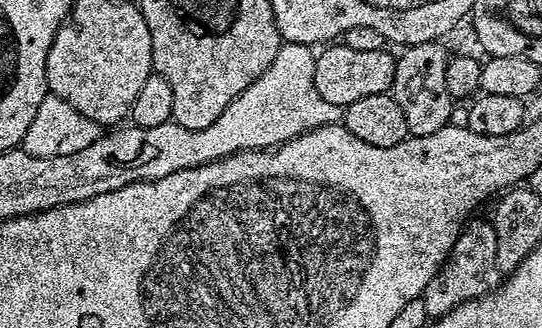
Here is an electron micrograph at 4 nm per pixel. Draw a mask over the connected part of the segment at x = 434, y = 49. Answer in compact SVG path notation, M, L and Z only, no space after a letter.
M443 41L427 42L405 46L399 51L394 68L394 80L390 91L398 109L406 120L406 128L413 138L430 136L430 132L438 132L438 128L449 125L453 121L452 106L454 100L447 91L446 64L450 50L444 47Z

